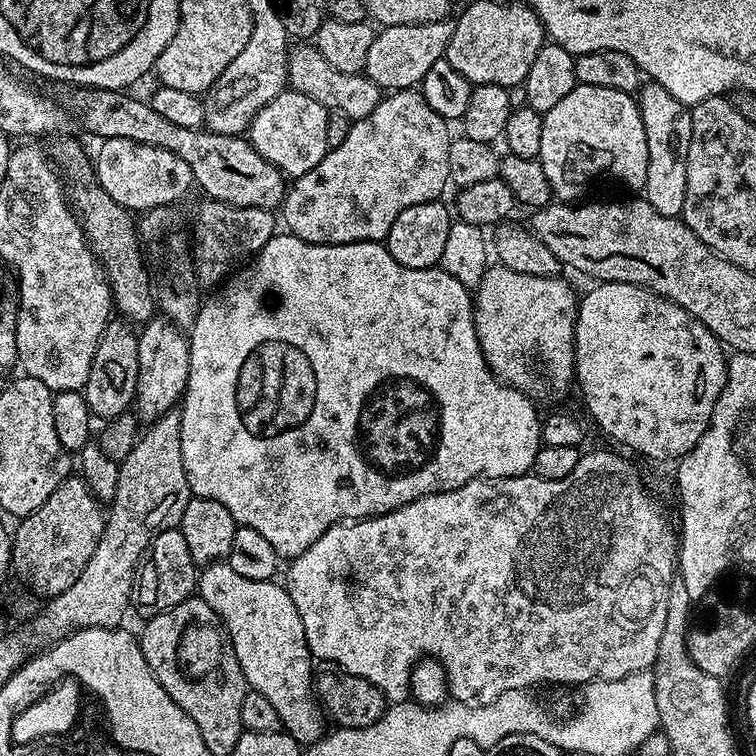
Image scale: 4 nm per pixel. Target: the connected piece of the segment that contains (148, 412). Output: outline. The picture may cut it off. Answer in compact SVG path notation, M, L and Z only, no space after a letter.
M163 314L143 321L138 332L138 382L134 412L141 421L157 420L164 412L171 412L188 390L190 374L189 337L182 329Z

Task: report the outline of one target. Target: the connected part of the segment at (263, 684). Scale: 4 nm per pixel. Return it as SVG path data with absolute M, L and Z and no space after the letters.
M217 562L203 565L199 569L198 596L206 602L206 606L210 606L210 610L218 614L220 623L224 625L224 631L228 633L234 646L238 666L242 666L242 674L249 689L264 695L274 705L274 710L278 710L280 727L283 731L290 733L302 746L311 746L325 731L326 716L314 695L313 661L310 659L298 606L294 606L287 587L283 583L276 583L275 579L242 578L242 574L234 574L234 570L230 570L227 562Z

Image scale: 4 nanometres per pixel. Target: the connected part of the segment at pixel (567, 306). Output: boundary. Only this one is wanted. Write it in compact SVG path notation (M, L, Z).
M489 266L484 272L484 277L477 287L474 289L474 307L472 310L472 318L476 327L476 334L482 354L486 358L488 368L492 371L492 375L497 380L509 386L524 386L528 380L528 360L524 356L536 356L536 360L540 363L540 372L544 375L544 380L556 392L564 392L574 380L574 369L576 367L576 309L578 307L577 293L572 293L570 285L560 276L534 276L532 274L518 274L514 270L503 266Z

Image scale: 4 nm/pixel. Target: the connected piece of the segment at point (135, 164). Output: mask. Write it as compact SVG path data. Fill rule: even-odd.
M110 138L101 143L101 148L94 152L94 179L123 208L133 214L143 214L154 207L175 205L175 200L184 196L184 191L193 187L190 166L178 158L178 154L170 154L170 150L162 150L158 146L146 146L142 142L134 142L126 138Z

